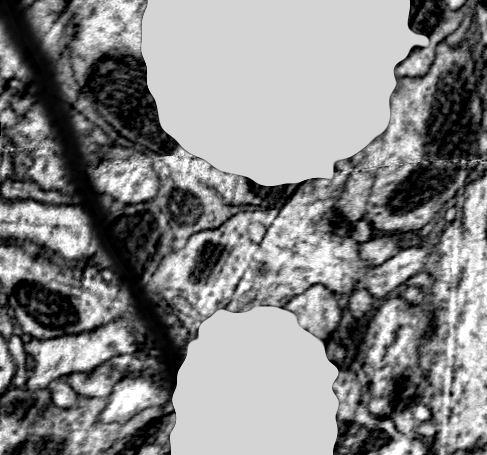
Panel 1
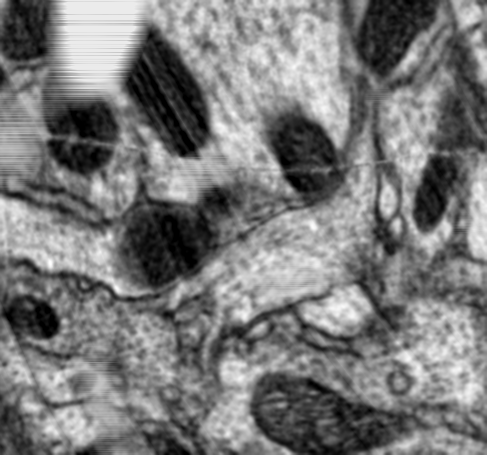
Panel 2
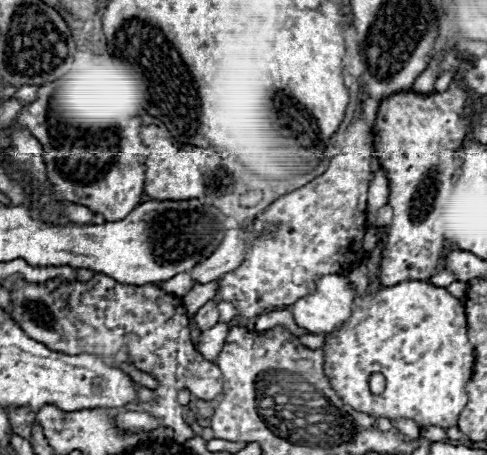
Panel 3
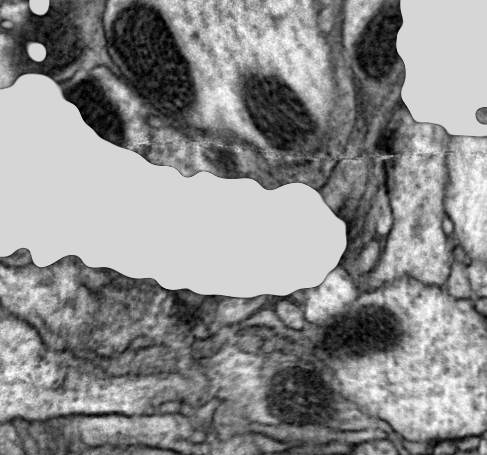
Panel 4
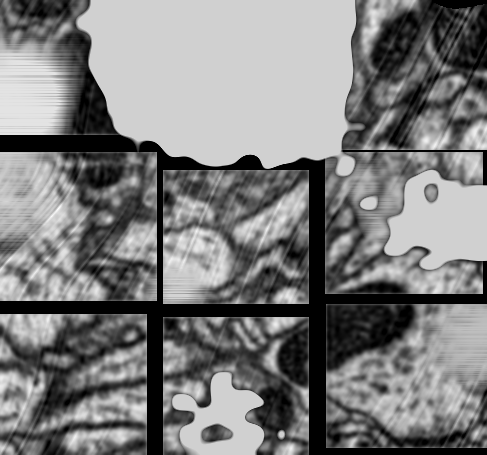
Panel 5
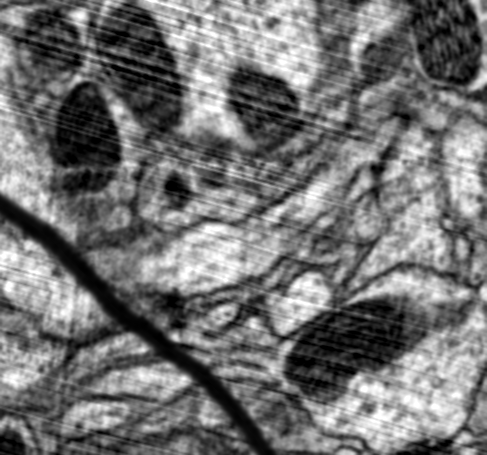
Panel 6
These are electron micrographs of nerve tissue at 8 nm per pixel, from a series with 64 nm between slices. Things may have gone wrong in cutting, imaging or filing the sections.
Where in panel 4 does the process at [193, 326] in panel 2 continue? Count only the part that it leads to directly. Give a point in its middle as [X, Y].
[233, 309]

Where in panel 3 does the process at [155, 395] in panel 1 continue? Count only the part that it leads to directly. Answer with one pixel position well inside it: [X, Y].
[94, 431]

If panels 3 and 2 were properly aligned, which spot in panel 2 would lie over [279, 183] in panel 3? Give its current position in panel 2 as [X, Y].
[292, 197]

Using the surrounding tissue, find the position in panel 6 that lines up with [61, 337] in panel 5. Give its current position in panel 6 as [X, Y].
[94, 314]

